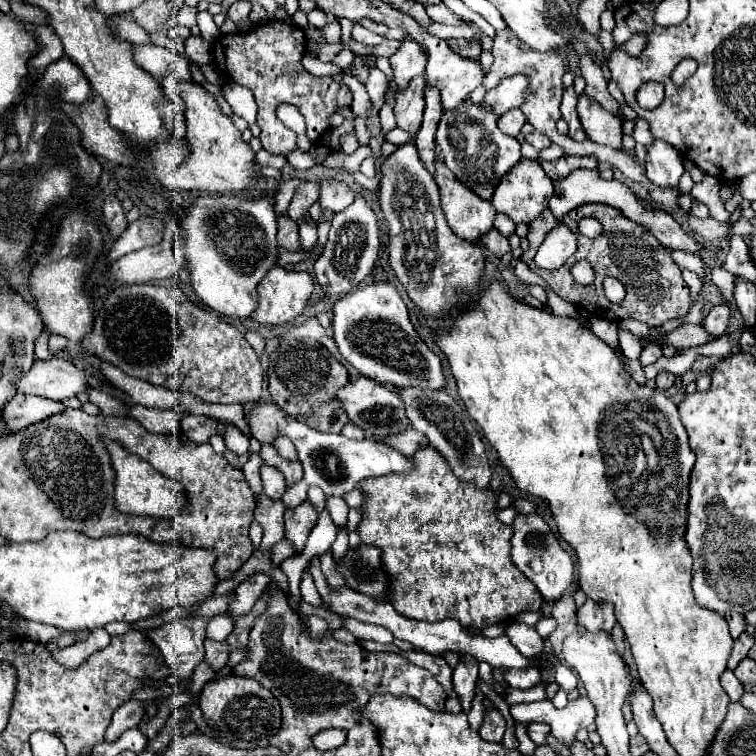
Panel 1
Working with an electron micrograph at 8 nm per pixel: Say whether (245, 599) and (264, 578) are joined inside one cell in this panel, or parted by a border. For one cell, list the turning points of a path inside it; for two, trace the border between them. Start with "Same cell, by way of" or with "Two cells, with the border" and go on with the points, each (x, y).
Same cell, by way of (258, 587)

